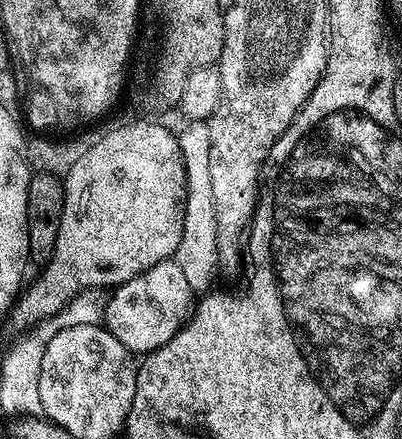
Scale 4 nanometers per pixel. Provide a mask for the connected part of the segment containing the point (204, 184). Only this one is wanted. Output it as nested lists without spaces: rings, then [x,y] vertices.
[[[186,121],[185,128],[177,136],[186,170],[186,208],[181,242],[173,256],[189,280],[189,286],[197,294],[208,293],[213,288],[211,286],[221,264],[221,247],[216,236],[216,205],[213,203],[213,182],[209,167],[210,126],[207,122]]]

